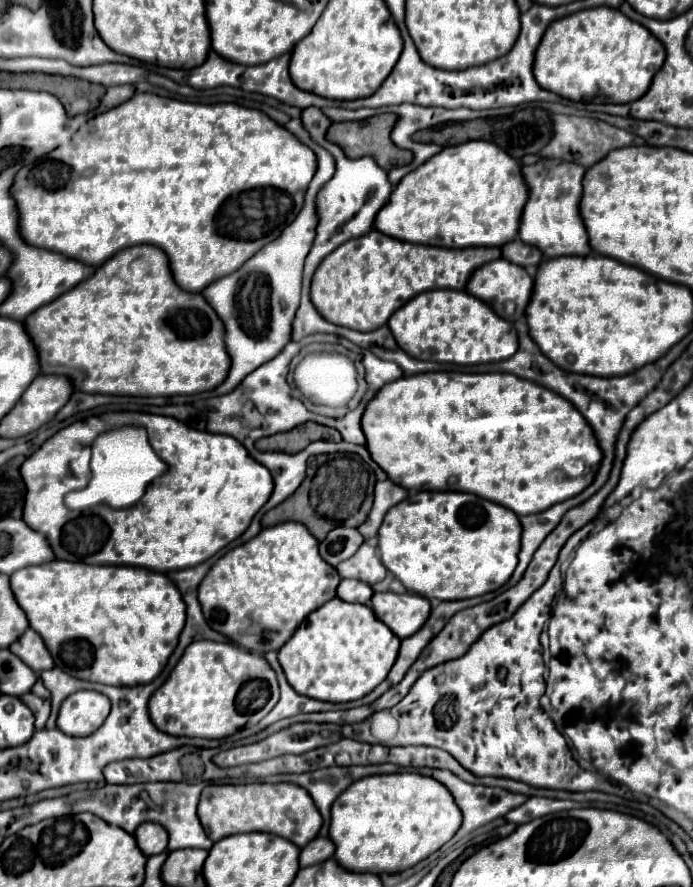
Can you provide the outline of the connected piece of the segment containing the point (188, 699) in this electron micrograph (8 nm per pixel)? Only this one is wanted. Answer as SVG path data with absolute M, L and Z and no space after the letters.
M197 640L187 646L185 654L173 668L167 682L151 696L149 714L157 728L169 732L173 736L199 736L199 738L225 738L239 732L245 726L253 726L261 722L273 706L279 702L279 684L273 668L265 660L265 656L251 654L235 644L213 642L213 640Z

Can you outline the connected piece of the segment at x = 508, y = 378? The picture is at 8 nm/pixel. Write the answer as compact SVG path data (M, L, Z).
M427 372L421 376L403 376L381 388L367 404L363 432L373 460L403 488L437 492L467 490L493 500L519 516L543 512L553 504L581 494L595 480L603 460L603 450L593 428L569 400L531 380L501 372Z

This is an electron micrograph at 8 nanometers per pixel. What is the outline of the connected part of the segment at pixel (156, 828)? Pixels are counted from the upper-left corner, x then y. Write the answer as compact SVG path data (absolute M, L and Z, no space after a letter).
M143 822L135 830L135 840L137 840L137 846L141 848L141 852L145 852L145 856L153 856L157 852L167 850L169 832L157 822Z

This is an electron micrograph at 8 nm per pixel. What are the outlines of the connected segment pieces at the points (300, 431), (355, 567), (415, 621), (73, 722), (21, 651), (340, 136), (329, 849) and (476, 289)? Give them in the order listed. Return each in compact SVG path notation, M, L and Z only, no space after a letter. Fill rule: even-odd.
M317 422L313 424L301 424L289 432L273 434L267 438L261 438L255 442L257 450L277 450L277 452L287 452L287 454L297 454L303 448L309 446L309 442L315 440L331 440L331 442L341 442L341 434L335 428L321 426Z
M363 544L349 560L341 562L337 566L337 572L341 578L357 578L369 586L381 582L387 576L387 568L379 558L377 548L369 544Z
M379 592L371 598L373 612L377 618L387 624L395 636L409 638L413 636L429 618L431 604L427 598L419 594L395 594L395 592Z
M81 690L67 696L61 704L57 728L69 736L93 734L109 716L111 702L105 694Z
M27 628L25 634L17 642L13 642L9 650L25 660L25 664L29 664L29 668L33 668L33 672L37 674L53 668L53 658L45 648L45 642L41 640L41 636L37 636L37 632L33 632L33 628Z
M379 114L379 116L373 116L373 118L367 118L367 120L355 120L355 122L335 122L331 124L329 132L327 132L327 138L335 144L339 144L345 154L349 158L363 158L363 156L373 156L377 158L379 166L383 170L393 170L393 168L399 168L399 166L407 166L411 164L413 160L413 152L411 150L403 150L399 148L393 140L391 140L391 130L393 126L397 124L399 116L397 114Z
M317 836L315 840L311 840L305 848L301 848L301 856L299 856L299 864L301 868L305 866L313 866L319 862L329 860L335 854L335 844L329 838Z
M501 258L501 260L493 260L493 264L485 264L485 268L477 268L477 272L473 272L467 284L467 292L485 300L485 304L489 304L503 320L515 322L525 314L525 308L531 300L533 278L525 272L525 268Z

